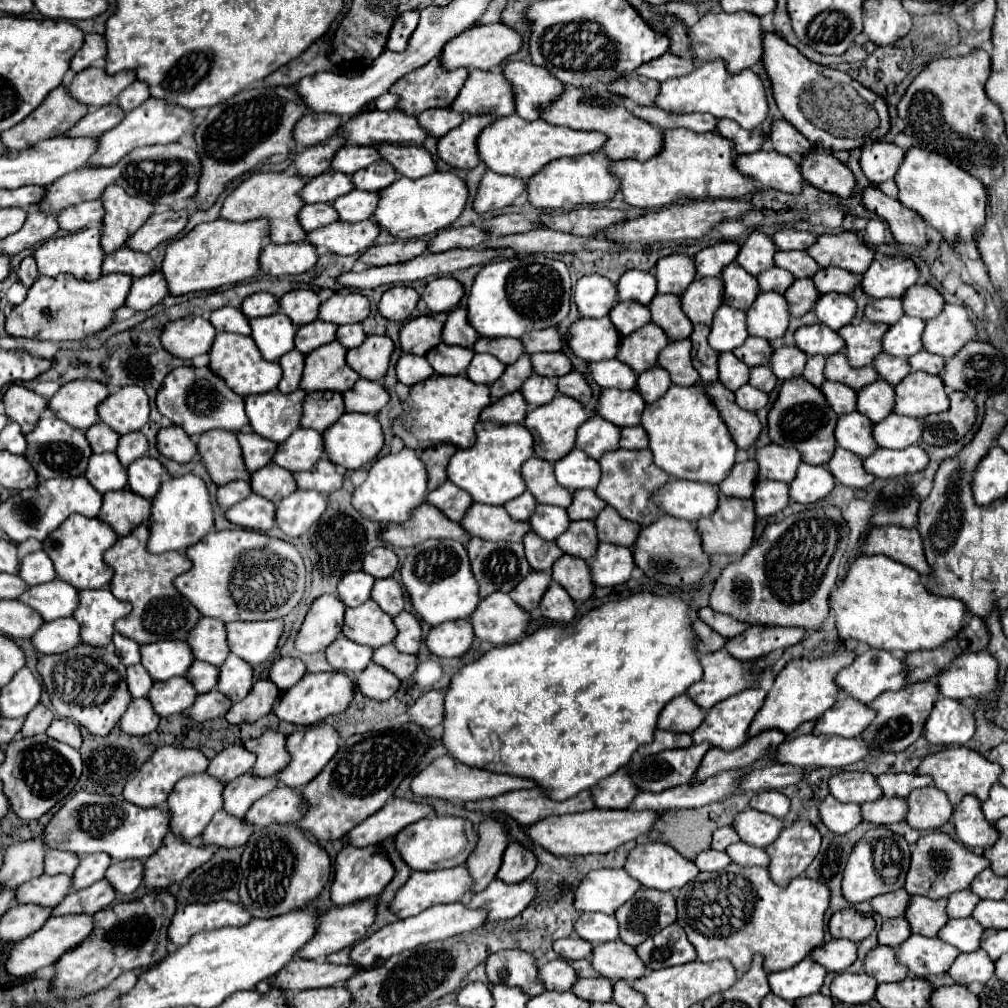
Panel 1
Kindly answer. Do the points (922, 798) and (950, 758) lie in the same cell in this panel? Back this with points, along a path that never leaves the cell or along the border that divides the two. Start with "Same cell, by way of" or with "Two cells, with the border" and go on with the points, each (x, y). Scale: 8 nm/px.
Two cells, with the border (934, 786), (937, 787), (937, 789), (940, 789), (942, 792), (945, 792), (947, 794), (947, 797), (949, 798), (949, 801), (954, 806)

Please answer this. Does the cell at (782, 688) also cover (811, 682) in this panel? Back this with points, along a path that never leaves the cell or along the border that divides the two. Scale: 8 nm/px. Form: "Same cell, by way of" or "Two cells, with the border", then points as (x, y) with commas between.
Same cell, by way of (797, 680)

